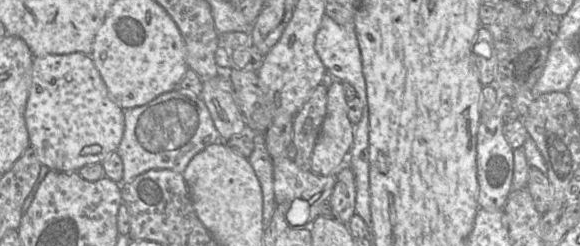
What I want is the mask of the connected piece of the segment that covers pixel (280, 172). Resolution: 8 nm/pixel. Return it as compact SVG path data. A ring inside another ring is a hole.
M290 158L272 159L274 195L277 205L281 206L281 215L287 215L295 200L303 200L310 204L310 225L319 216L319 205L328 201L336 183L336 174L318 175L312 171L301 170Z

